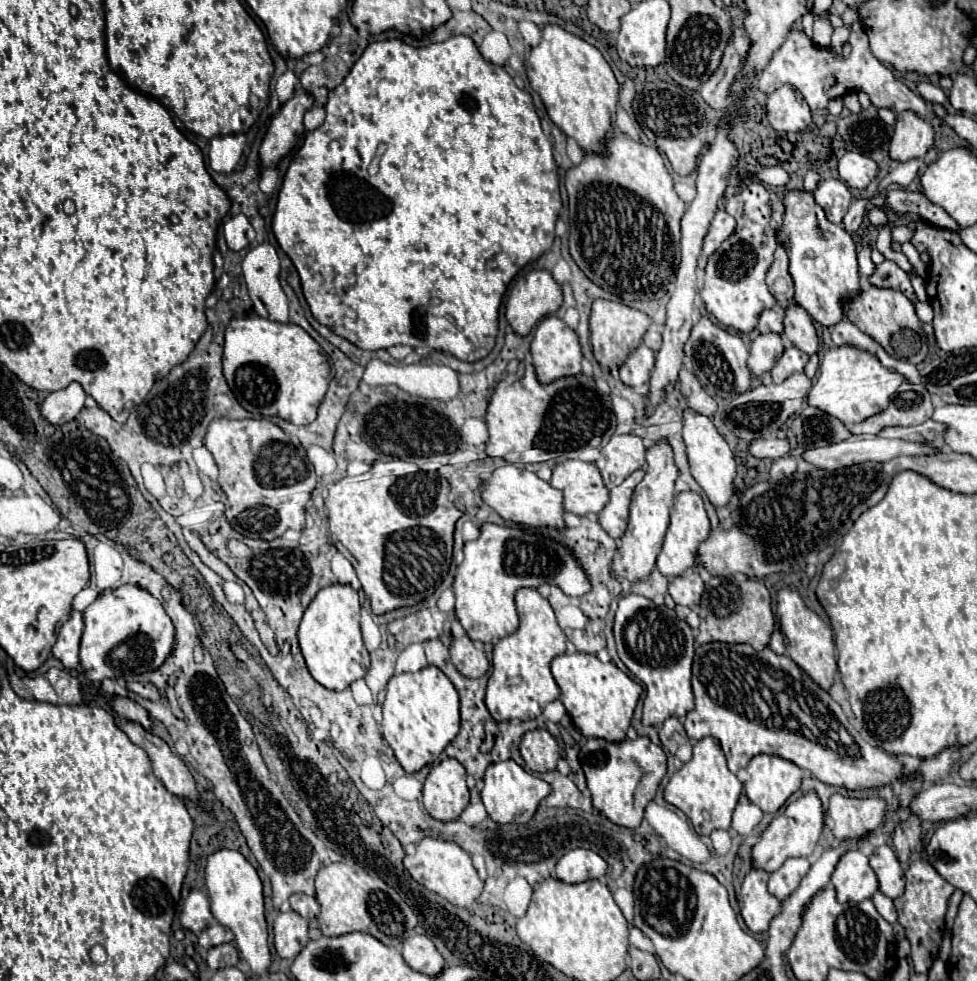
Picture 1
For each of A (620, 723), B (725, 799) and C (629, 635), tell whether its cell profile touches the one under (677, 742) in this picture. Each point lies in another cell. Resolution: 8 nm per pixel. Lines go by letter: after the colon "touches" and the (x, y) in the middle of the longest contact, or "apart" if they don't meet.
A: apart
B: touches (691, 754)
C: touches (668, 718)

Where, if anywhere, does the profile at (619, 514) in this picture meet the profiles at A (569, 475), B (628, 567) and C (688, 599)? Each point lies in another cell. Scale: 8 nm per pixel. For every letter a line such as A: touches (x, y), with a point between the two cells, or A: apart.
A: touches (599, 511)
B: touches (630, 502)
C: apart

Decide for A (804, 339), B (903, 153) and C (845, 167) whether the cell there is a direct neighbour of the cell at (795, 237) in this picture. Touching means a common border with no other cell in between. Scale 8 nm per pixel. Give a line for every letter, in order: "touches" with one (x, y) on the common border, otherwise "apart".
A: touches (805, 309)
B: apart
C: apart

